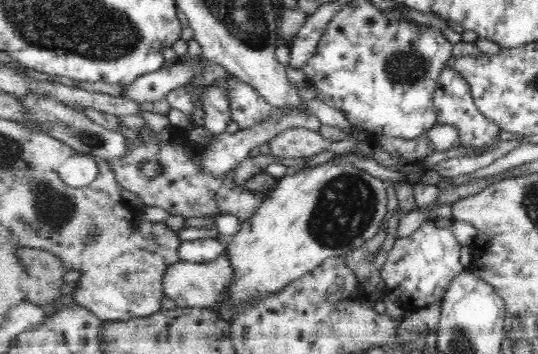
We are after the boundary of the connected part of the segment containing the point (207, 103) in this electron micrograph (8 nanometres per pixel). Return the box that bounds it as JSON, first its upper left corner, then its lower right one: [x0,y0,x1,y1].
[201,85,232,136]

